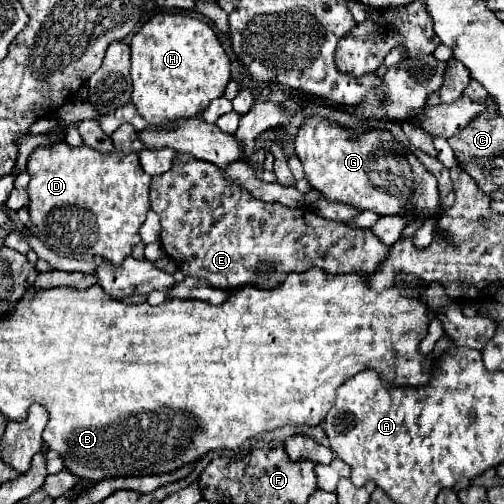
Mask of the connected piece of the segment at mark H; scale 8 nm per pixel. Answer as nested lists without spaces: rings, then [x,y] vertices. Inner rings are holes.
[[[158,13],[132,37],[132,103],[156,127],[166,121],[196,117],[210,101],[224,95],[230,59],[212,27],[182,13]]]

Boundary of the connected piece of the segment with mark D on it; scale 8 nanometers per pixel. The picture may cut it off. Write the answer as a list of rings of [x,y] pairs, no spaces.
[[[66,141],[50,147],[38,147],[28,159],[28,211],[38,233],[48,237],[42,239],[46,247],[60,255],[94,255],[106,257],[108,261],[122,261],[128,257],[132,247],[140,243],[140,225],[146,221],[150,209],[150,175],[144,173],[138,153],[100,153],[88,145],[72,147]]]

